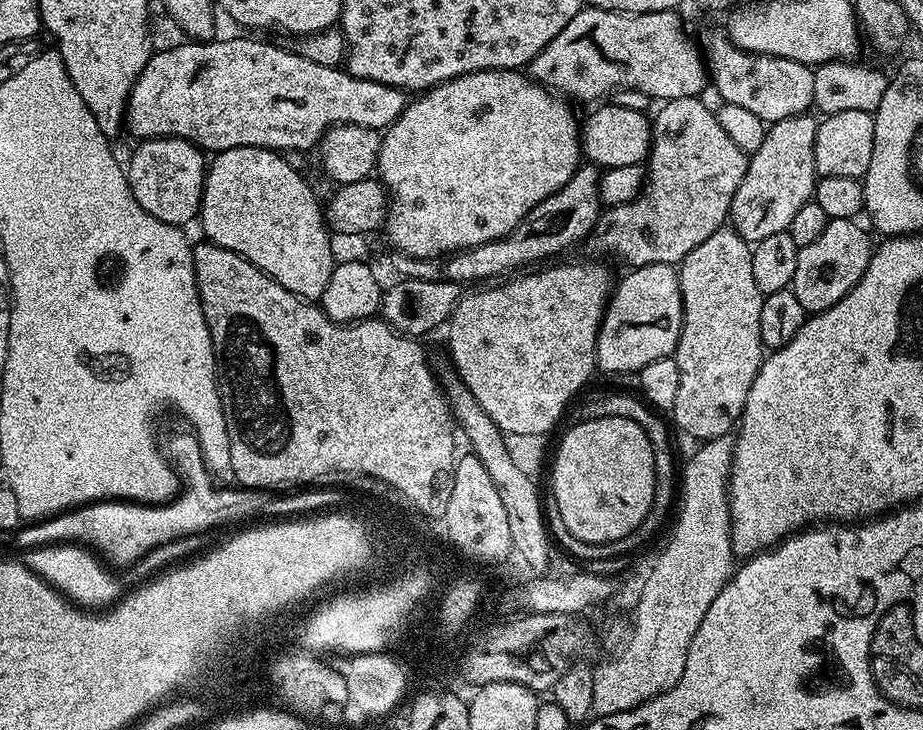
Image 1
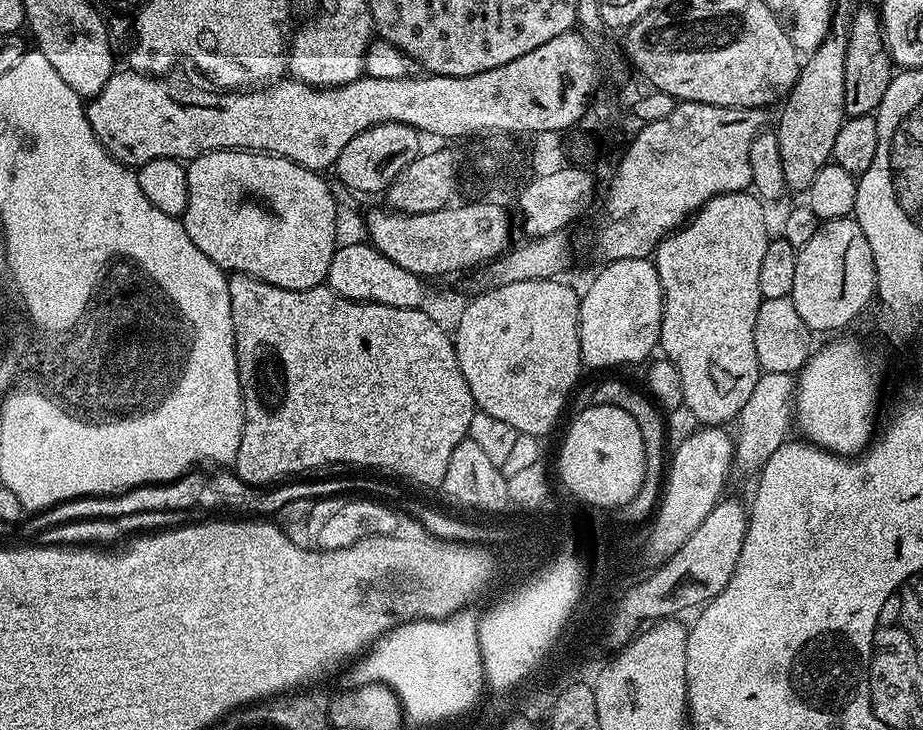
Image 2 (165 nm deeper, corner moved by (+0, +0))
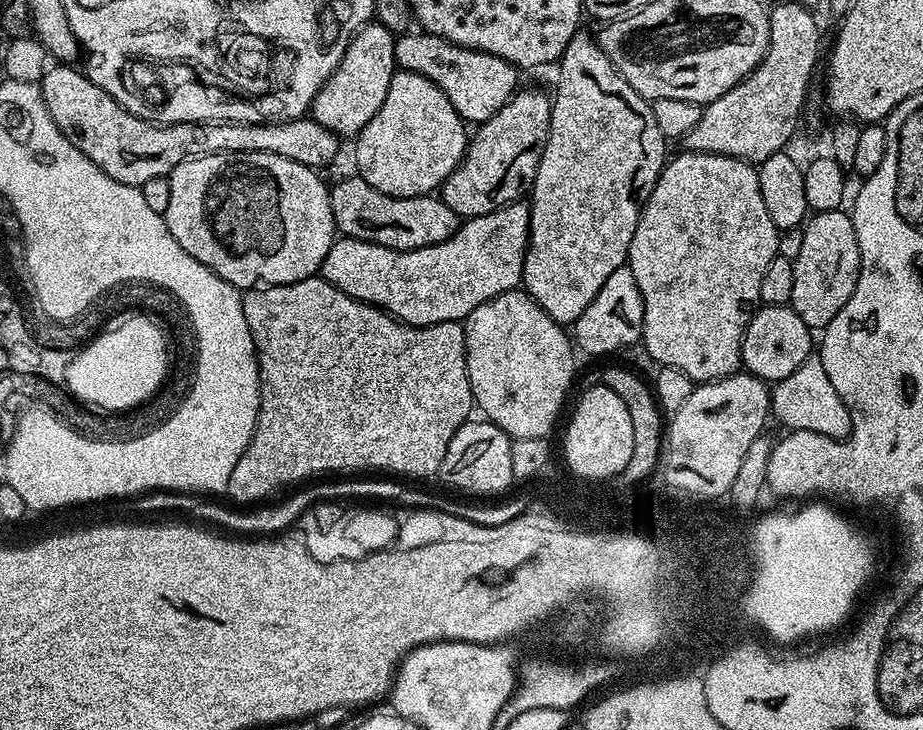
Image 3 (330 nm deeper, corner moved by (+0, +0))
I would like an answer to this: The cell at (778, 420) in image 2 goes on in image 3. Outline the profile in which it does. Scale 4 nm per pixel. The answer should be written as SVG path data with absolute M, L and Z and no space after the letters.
M813 354L790 374L790 378L775 381L770 388L770 412L780 424L785 424L785 429L794 432L816 432L819 436L829 436L832 440L847 440L852 435L852 419L848 407L844 405L841 389L834 382L830 382L830 374L822 367L819 355Z

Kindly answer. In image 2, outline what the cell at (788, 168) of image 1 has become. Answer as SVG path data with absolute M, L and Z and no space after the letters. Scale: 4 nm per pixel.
M837 11L832 17L832 31L817 48L811 49L812 56L803 61L794 86L783 101L780 121L774 125L778 138L778 154L782 156L782 174L789 189L803 193L814 182L814 174L832 160L834 138L842 130L844 114L844 67L848 45L849 13Z

